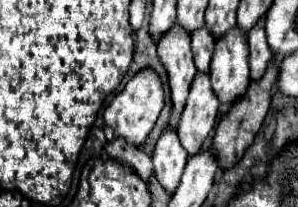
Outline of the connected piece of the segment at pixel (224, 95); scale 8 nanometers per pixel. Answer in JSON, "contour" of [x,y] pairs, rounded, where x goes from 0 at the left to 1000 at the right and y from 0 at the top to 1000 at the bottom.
{"contour":[[[785,121],[758,179],[725,198],[718,275],[705,304],[711,420],[745,498],[779,498],[812,449],[826,449],[826,411],[839,401],[832,295],[839,246],[826,169]]]}

